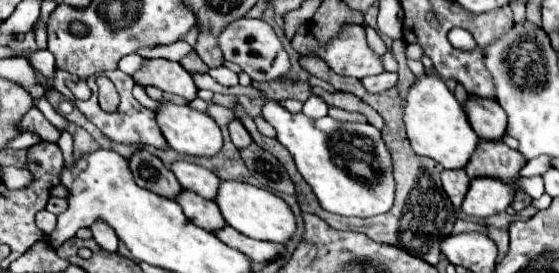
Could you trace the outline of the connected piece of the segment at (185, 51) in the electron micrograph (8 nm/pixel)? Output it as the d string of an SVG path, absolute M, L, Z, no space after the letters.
M176 41L174 45L164 45L164 47L156 47L156 49L140 49L138 55L146 57L146 59L152 59L152 57L164 57L164 59L170 59L170 61L182 61L186 55L194 53L194 47L188 45L186 41Z

